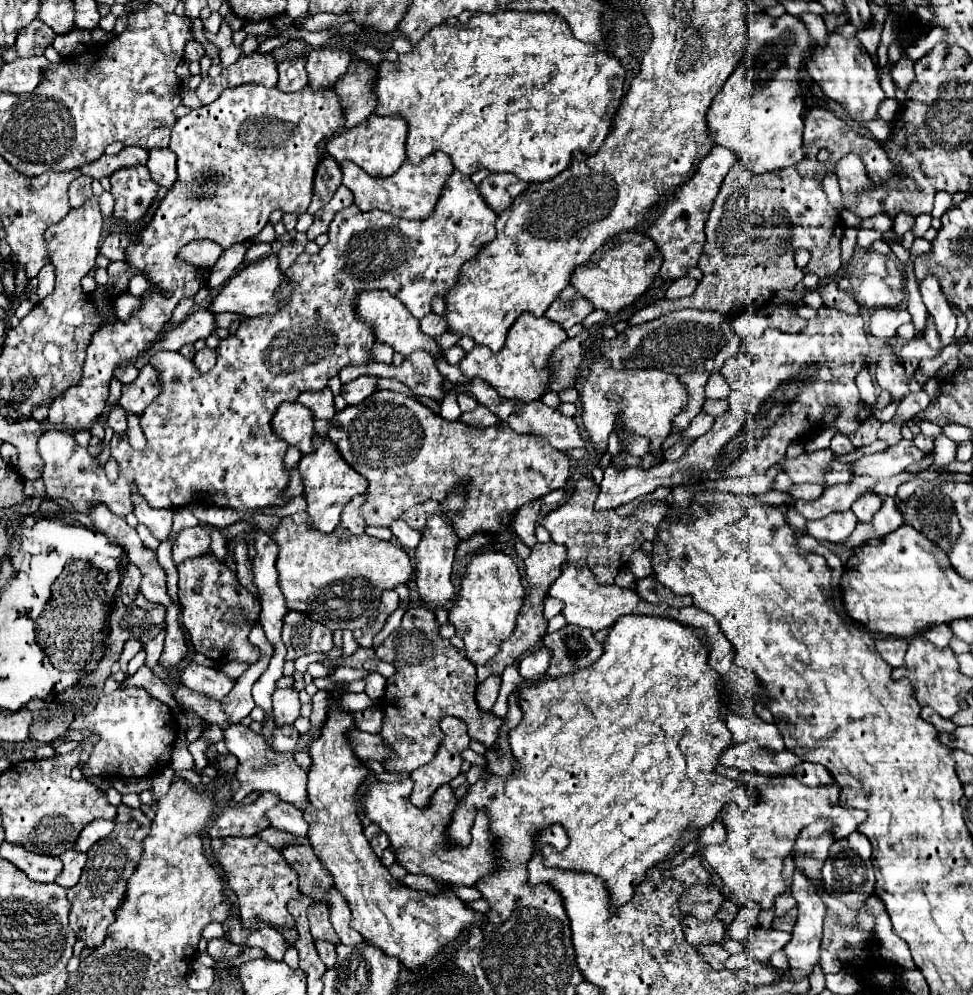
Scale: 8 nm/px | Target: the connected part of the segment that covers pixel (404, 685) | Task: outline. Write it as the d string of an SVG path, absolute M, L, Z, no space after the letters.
M416 605L408 609L402 625L376 649L378 659L392 663L394 667L400 665L396 667L396 673L388 677L384 699L378 703L384 715L382 731L378 735L382 737L382 743L394 751L392 757L382 761L388 773L412 773L428 763L442 741L438 723L446 715L462 719L468 725L470 737L482 741L486 747L496 747L498 729L504 725L504 719L478 709L474 703L476 669L466 659L464 651L438 635L438 627L440 625L428 607Z

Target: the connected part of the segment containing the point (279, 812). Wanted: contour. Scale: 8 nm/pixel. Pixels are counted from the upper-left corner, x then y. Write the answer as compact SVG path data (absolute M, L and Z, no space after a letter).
M278 803L270 811L266 811L266 817L268 817L270 825L276 829L284 829L298 837L306 837L306 833L308 833L308 823L304 821L304 815L288 803Z

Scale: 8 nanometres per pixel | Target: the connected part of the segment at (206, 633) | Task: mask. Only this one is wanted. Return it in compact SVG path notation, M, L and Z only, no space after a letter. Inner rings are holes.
M212 551L186 559L178 565L178 573L178 599L182 603L182 619L184 627L190 633L194 649L214 659L216 663L256 663L260 659L260 649L250 645L248 635L260 617L260 601L238 583L238 577L230 569L224 569L224 561L220 561ZM230 609L238 611L234 619L224 617L224 613Z

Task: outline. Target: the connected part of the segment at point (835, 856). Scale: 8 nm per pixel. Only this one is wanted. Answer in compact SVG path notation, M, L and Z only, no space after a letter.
M852 833L846 839L834 841L830 847L828 859L824 861L824 867L822 867L824 887L826 887L826 891L830 891L830 895L834 899L840 899L848 909L860 909L862 903L866 901L866 897L874 891L876 879L874 879L870 855L872 855L870 841L862 833Z

